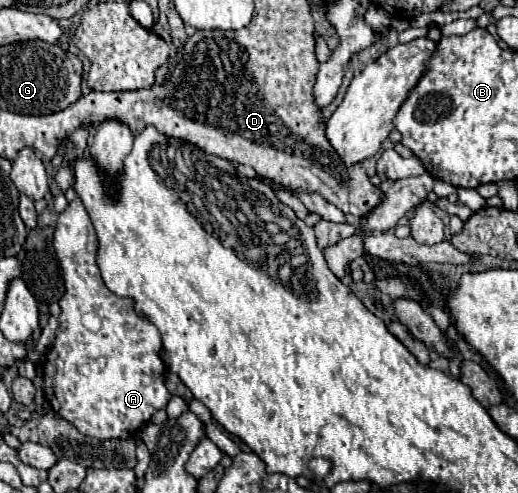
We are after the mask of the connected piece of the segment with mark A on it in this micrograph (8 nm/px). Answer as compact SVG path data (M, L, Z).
M75 197L63 213L59 213L53 247L63 269L65 293L59 299L59 329L55 335L55 343L47 355L43 373L45 397L51 403L53 411L73 423L83 435L95 439L133 437L151 419L151 415L159 409L165 409L171 399L171 393L165 387L165 365L159 357L161 333L145 317L135 313L131 297L117 297L105 287L95 261L99 247L97 235L79 197Z

